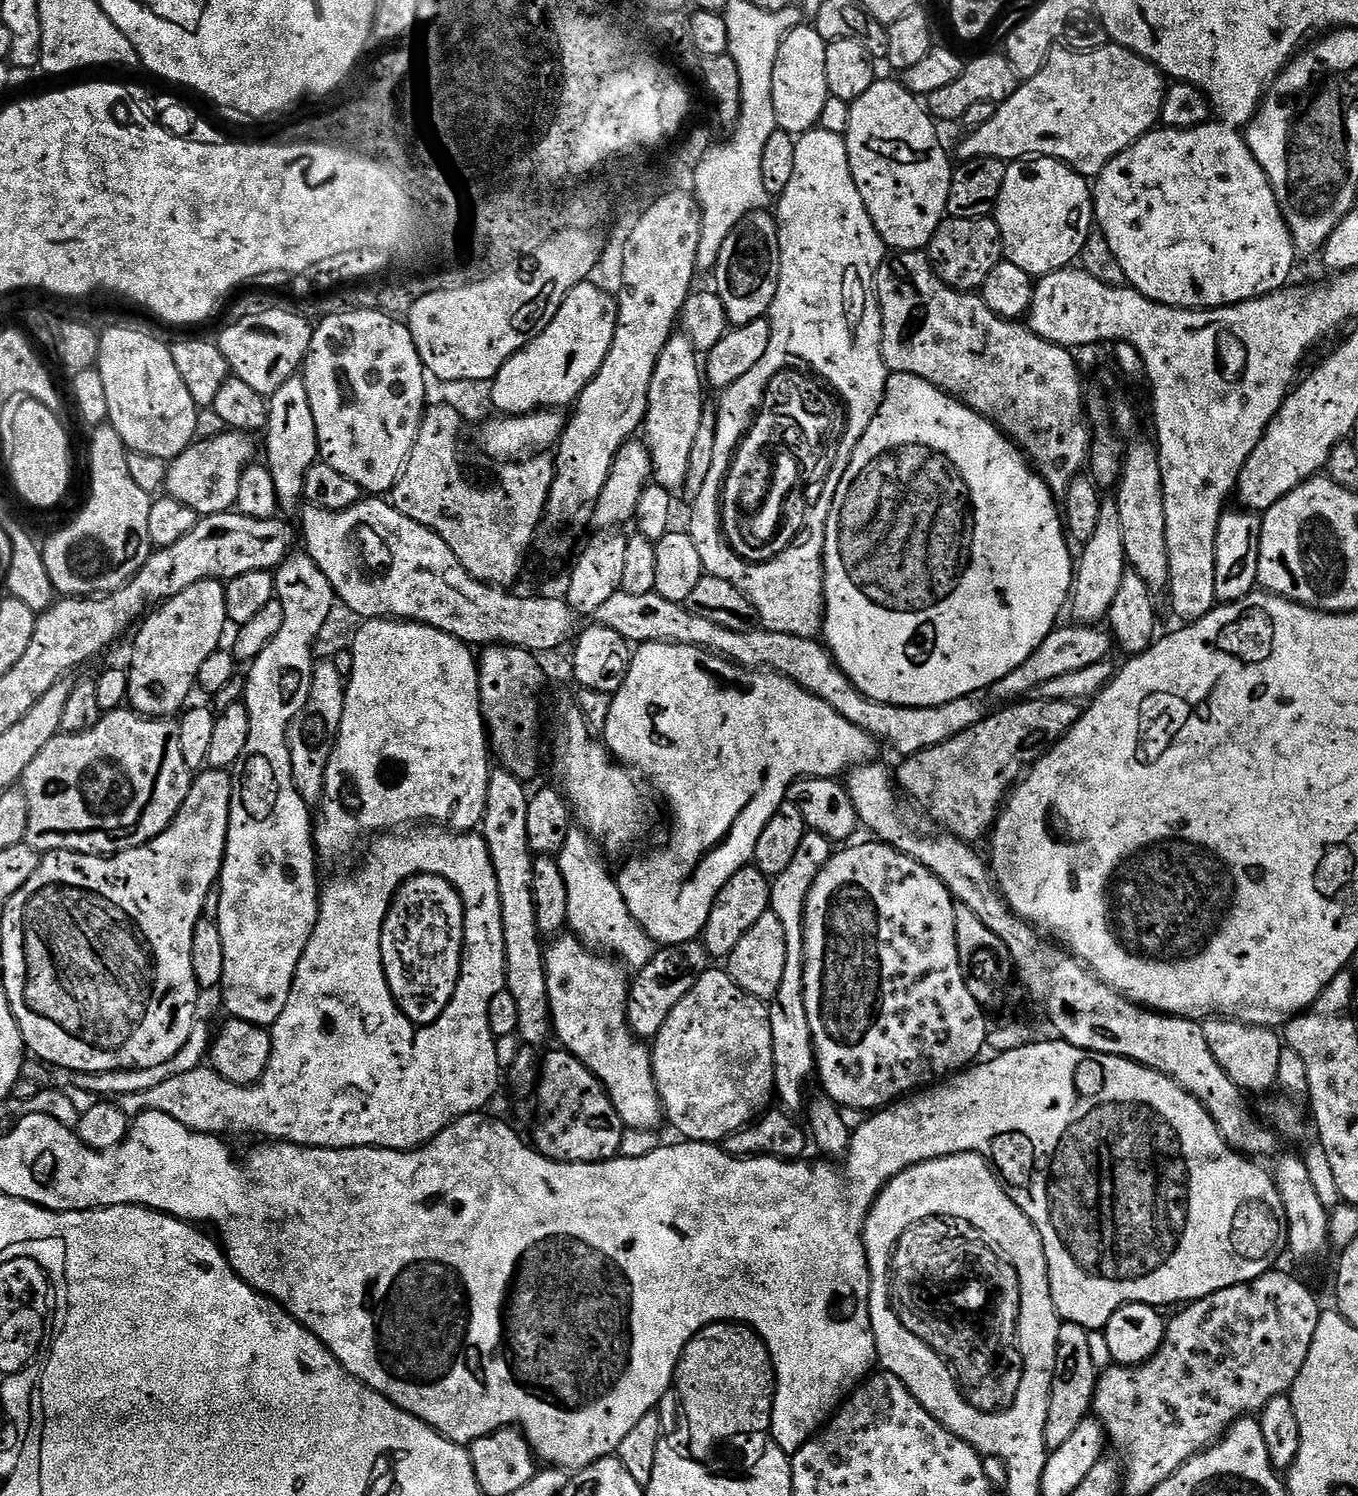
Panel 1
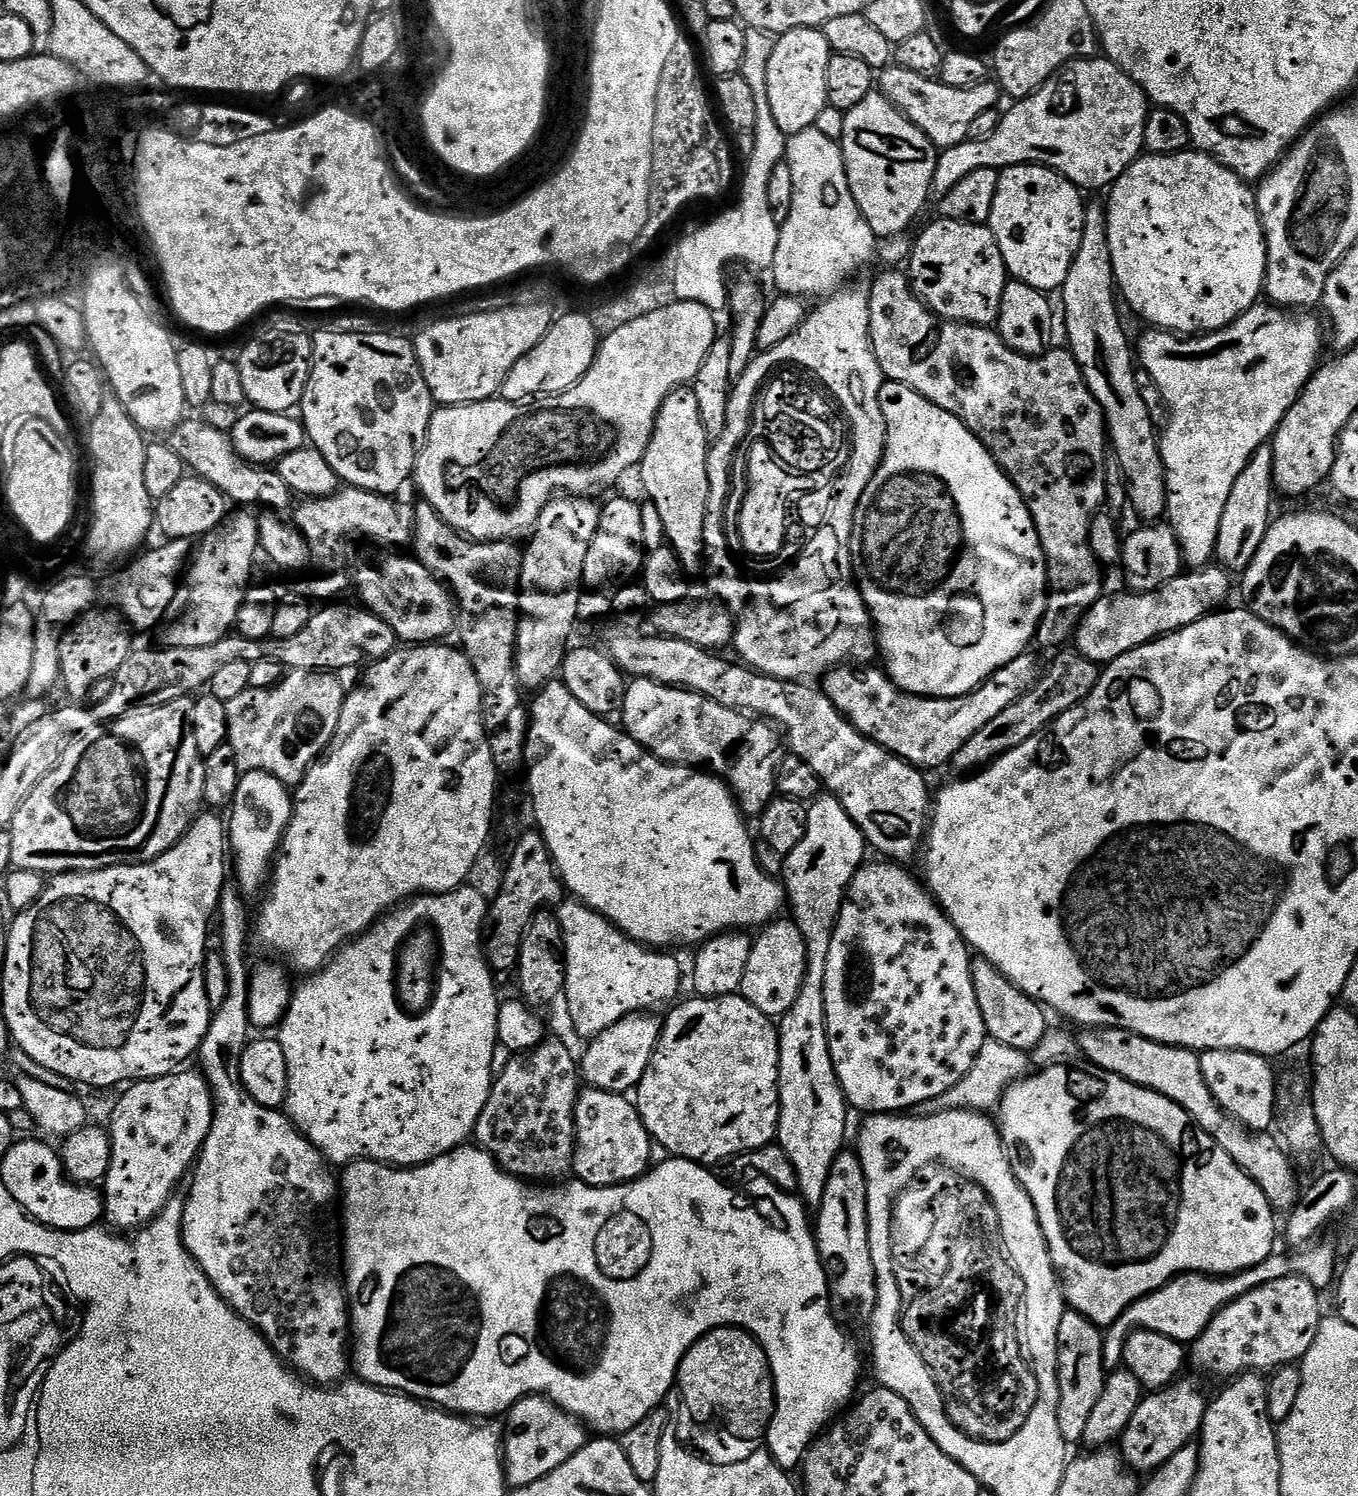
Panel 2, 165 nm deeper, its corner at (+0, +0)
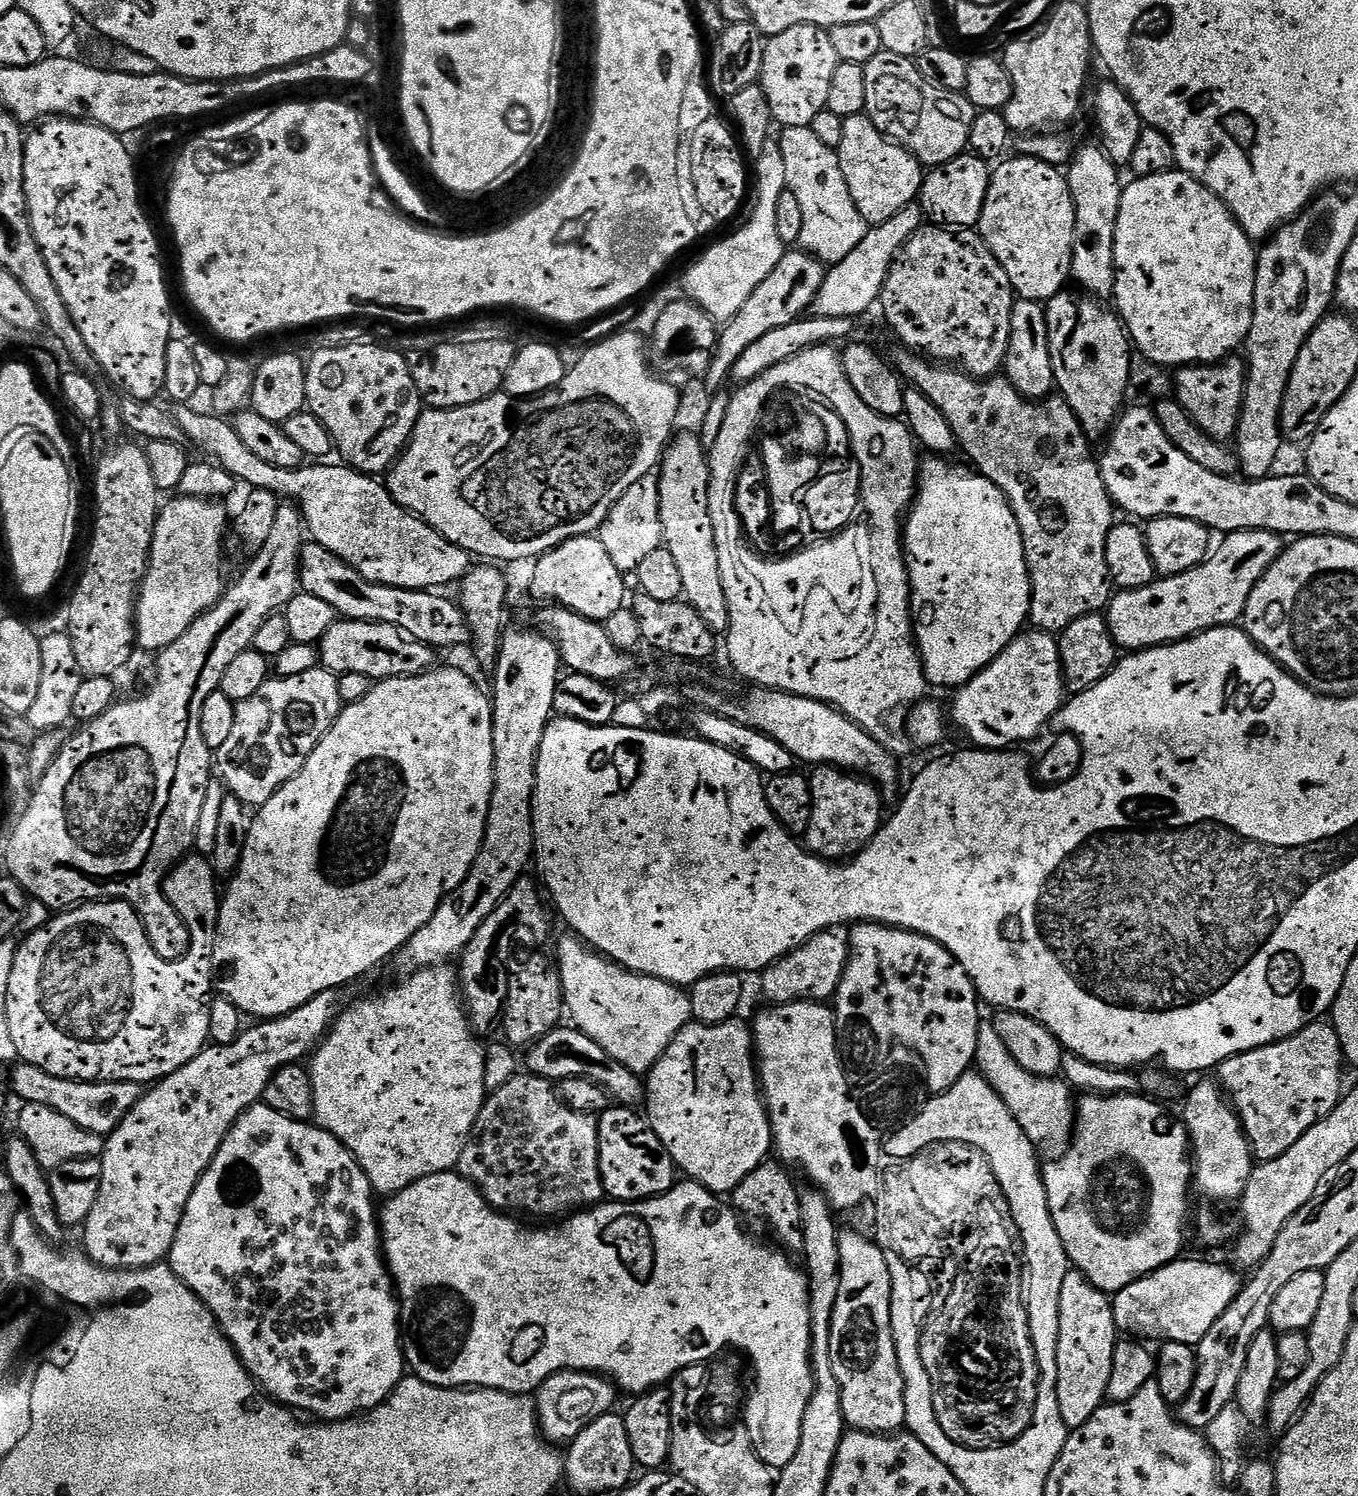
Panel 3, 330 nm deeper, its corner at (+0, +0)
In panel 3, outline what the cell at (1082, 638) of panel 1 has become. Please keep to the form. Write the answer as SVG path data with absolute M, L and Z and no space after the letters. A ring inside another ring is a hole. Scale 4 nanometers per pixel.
M1229 532L1220 549L1202 563L1177 576L1157 578L1138 590L1120 590L1106 609L1108 629L1117 649L1129 653L1163 644L1176 644L1211 628L1235 625L1266 569L1282 551L1281 537L1275 532Z

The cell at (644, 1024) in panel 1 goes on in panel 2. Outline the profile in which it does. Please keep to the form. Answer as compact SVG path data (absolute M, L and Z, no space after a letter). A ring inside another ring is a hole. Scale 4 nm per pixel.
M651 1011L635 1012L602 1030L597 1036L587 1041L588 1049L578 1060L578 1071L583 1083L590 1088L631 1093L642 1082L646 1070L652 1061L654 1050L660 1041L661 1017Z

